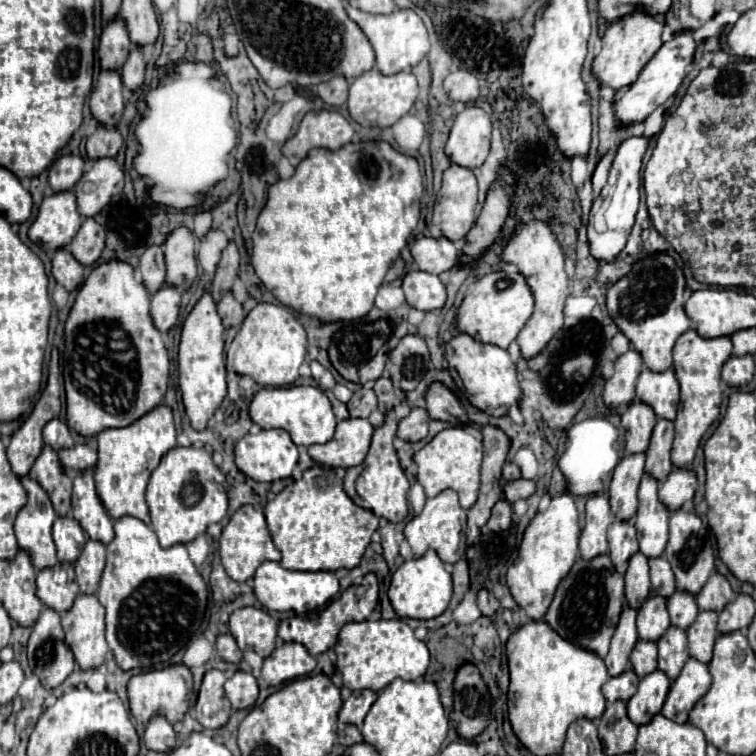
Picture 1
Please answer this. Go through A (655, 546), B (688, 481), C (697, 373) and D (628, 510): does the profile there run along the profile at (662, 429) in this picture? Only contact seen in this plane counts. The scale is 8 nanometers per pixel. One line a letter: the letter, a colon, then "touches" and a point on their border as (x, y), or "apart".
A: touches (652, 477)
B: touches (667, 476)
C: touches (671, 444)
D: touches (644, 463)

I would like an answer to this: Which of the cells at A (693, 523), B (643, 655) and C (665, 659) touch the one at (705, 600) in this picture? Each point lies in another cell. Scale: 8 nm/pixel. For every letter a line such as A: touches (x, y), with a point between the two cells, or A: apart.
A: touches (705, 583)
B: apart
C: apart

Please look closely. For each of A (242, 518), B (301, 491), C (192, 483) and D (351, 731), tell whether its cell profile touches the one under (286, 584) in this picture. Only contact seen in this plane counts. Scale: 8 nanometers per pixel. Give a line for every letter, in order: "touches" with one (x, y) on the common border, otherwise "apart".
A: touches (261, 564)
B: touches (305, 570)
C: apart
D: apart

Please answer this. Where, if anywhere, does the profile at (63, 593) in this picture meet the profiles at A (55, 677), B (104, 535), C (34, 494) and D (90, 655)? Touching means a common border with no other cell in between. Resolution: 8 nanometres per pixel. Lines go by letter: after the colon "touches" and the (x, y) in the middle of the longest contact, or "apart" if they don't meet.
A: touches (52, 609)
B: apart
C: touches (48, 567)
D: touches (71, 604)

